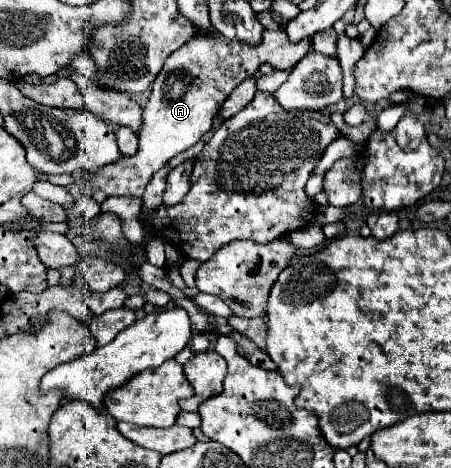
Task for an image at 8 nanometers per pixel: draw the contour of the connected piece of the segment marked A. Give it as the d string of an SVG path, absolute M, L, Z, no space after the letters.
M263 31L261 43L255 47L239 41L229 41L219 33L197 35L181 49L169 55L155 83L143 113L143 127L139 135L139 151L133 157L121 157L111 167L103 167L93 177L93 185L105 195L131 195L143 197L143 191L153 177L171 157L193 147L213 125L213 117L229 93L245 79L249 79L259 65L269 63L277 69L291 69L301 57L309 53L309 39L303 43L287 43L283 31Z

